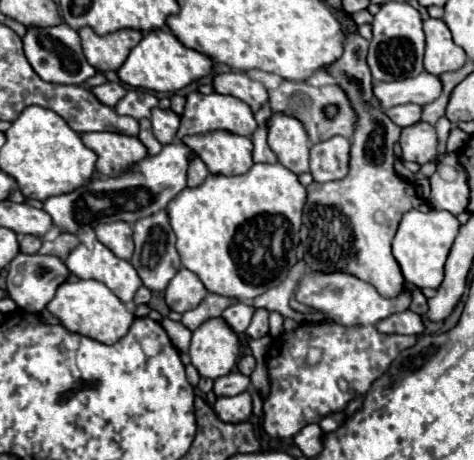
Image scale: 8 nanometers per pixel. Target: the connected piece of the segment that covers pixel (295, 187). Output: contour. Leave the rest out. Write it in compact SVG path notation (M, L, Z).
M256 163L248 173L234 177L208 175L200 187L186 187L176 199L172 199L172 203L168 203L168 217L178 237L176 247L182 265L194 271L210 293L234 301L256 299L264 291L278 287L286 279L290 267L296 263L306 199L308 193L306 187L298 181L298 175L280 163Z

